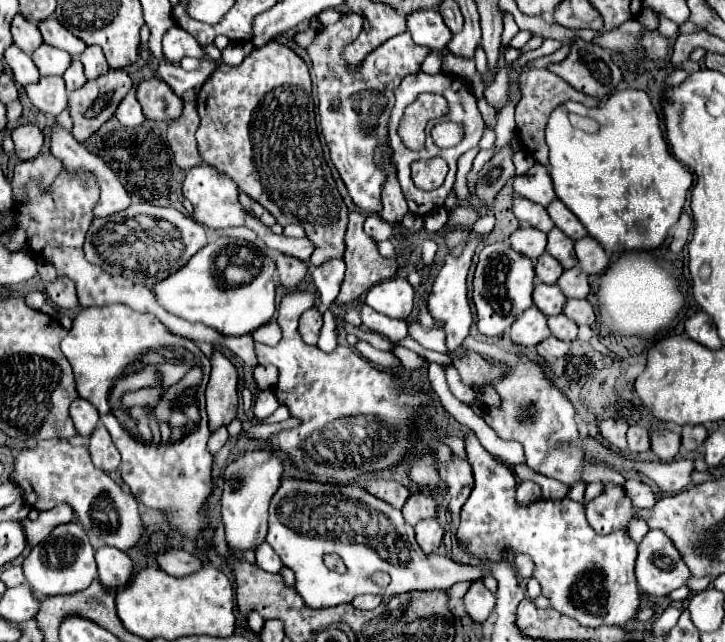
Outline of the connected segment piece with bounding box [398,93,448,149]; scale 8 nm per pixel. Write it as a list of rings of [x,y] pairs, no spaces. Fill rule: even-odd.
[[[432,93],[420,95],[416,103],[412,103],[406,109],[400,129],[398,129],[404,145],[410,149],[422,149],[424,147],[424,127],[428,119],[438,119],[438,117],[444,117],[446,113],[448,113],[448,105],[444,97],[432,95]]]

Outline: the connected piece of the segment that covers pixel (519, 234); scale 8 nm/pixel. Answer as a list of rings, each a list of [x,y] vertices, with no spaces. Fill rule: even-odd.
[[[520,227],[510,235],[510,245],[516,253],[536,261],[546,249],[546,233],[532,227]]]

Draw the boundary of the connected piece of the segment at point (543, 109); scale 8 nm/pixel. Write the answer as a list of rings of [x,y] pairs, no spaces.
[[[530,69],[530,71],[522,73],[520,79],[522,79],[522,99],[516,105],[516,133],[520,135],[520,141],[524,143],[524,151],[528,151],[536,163],[548,165],[548,145],[544,141],[544,127],[546,127],[550,113],[558,105],[562,105],[570,99],[574,99],[576,103],[582,103],[586,107],[596,107],[600,101],[596,97],[590,97],[590,95],[584,95],[584,93],[572,89],[566,81],[562,81],[548,69]]]

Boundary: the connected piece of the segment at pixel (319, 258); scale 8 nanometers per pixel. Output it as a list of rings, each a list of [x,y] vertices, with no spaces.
[[[270,41],[264,47],[254,49],[250,55],[246,55],[242,65],[238,67],[220,63],[218,69],[210,75],[210,79],[202,85],[196,107],[200,115],[196,141],[202,161],[228,175],[240,191],[266,207],[280,225],[304,227],[308,239],[316,245],[310,257],[310,263],[314,267],[320,267],[330,259],[342,259],[346,249],[344,233],[348,225],[348,209],[336,189],[330,167],[324,161],[314,121],[312,81],[304,59],[298,57],[292,47]]]

